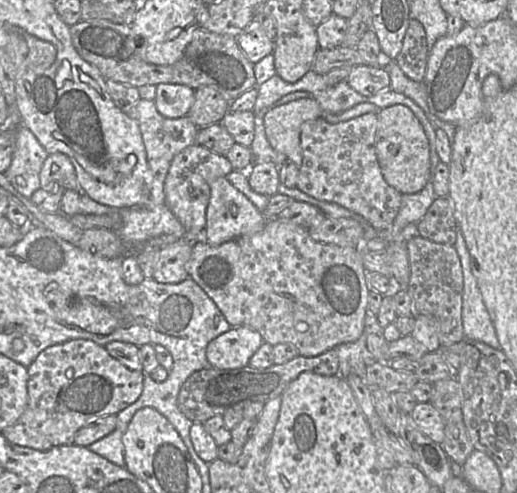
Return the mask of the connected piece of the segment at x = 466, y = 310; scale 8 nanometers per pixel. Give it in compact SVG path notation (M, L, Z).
M457 226L454 247L459 255L463 270L462 323L464 340L483 342L494 349L501 349L494 325L483 301L477 280L471 271L470 255Z

